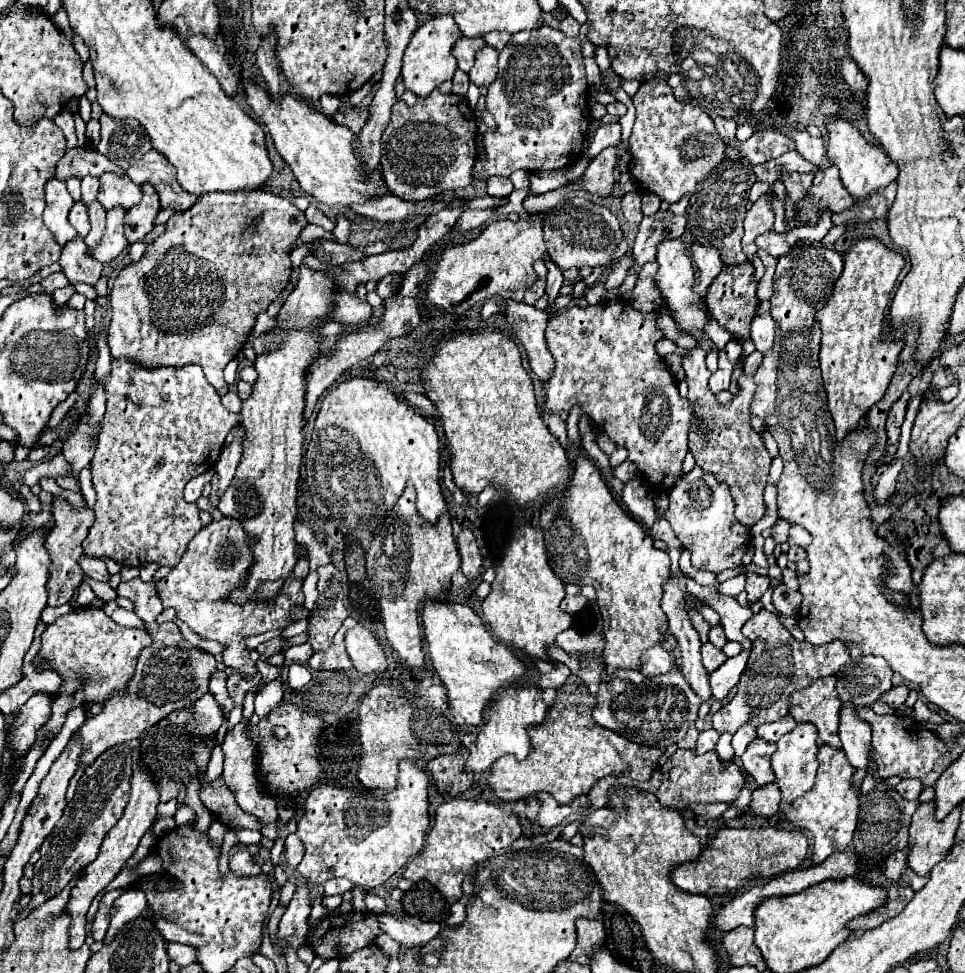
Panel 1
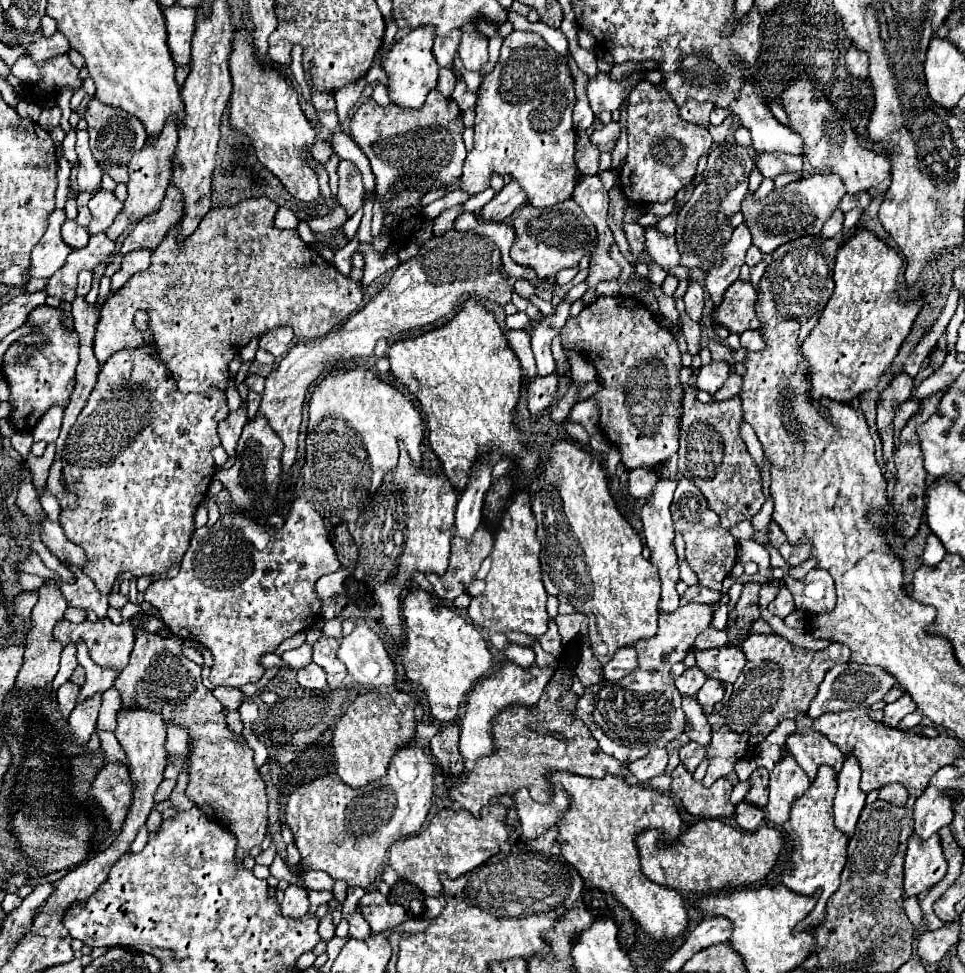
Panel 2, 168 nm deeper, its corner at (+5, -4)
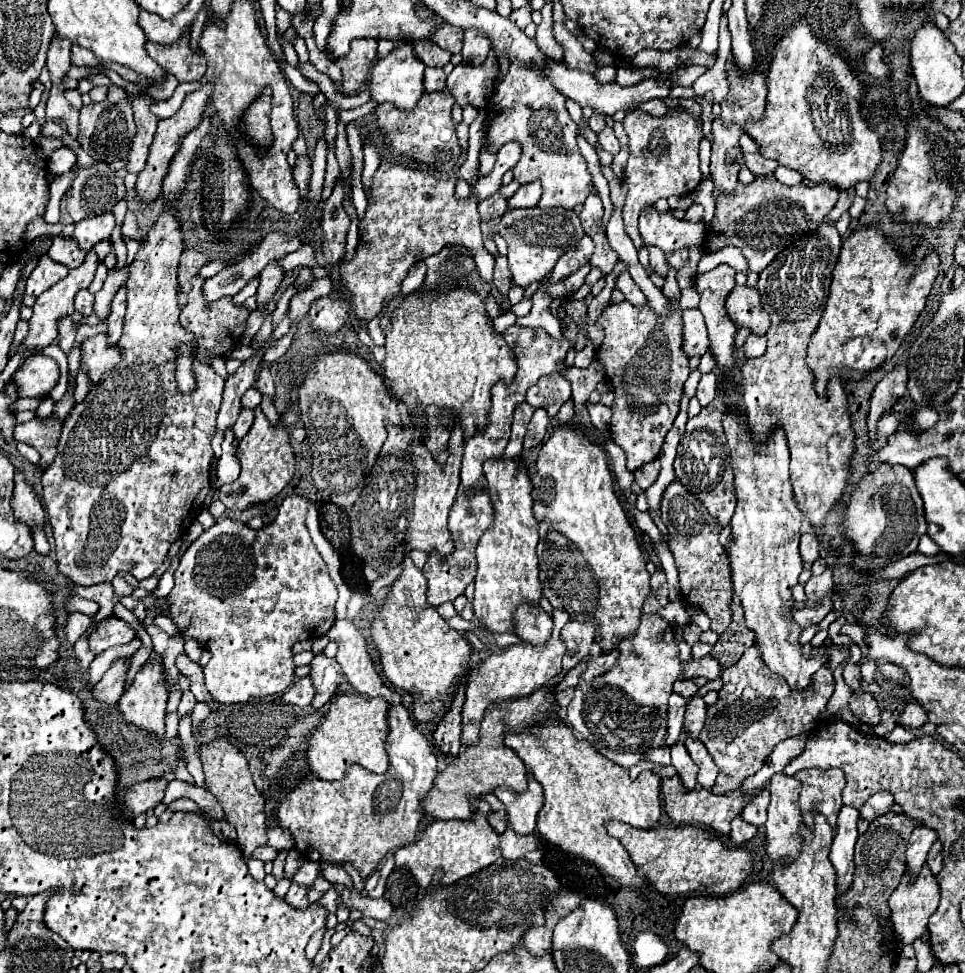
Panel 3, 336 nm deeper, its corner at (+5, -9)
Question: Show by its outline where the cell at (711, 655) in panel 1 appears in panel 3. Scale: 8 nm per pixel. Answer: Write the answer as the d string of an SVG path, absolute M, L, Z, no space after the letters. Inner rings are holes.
M672 693L670 701L668 701L668 729L666 729L666 737L664 737L664 745L672 747L678 743L680 731L682 731L682 723L684 723L684 707L686 707L684 697Z

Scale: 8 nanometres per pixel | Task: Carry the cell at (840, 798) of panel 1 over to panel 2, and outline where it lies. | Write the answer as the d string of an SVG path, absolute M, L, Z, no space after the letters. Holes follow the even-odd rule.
M820 766L812 786L802 798L798 798L792 804L790 818L782 824L784 834L788 836L788 840L792 840L790 864L782 872L782 882L792 892L818 898L816 908L804 918L804 926L818 926L824 920L826 902L838 890L840 874L846 862L848 838L844 838L844 832L840 832L834 824L832 814L834 796L836 796L836 772L832 766Z

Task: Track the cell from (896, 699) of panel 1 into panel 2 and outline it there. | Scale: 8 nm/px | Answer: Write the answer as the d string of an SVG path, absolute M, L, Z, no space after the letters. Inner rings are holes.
M904 694L900 700L896 700L896 702L892 702L892 704L886 704L886 708L884 708L884 724L888 724L888 726L898 726L898 722L906 716L906 714L910 714L910 712L914 712L916 710L916 702L908 696L908 694Z

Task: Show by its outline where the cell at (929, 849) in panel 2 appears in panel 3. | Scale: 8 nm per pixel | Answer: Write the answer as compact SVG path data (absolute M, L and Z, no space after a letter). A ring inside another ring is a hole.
M926 865L912 883L908 875L902 877L902 883L888 901L892 911L890 921L898 941L914 943L924 937L928 919L938 909L938 899L938 883Z

